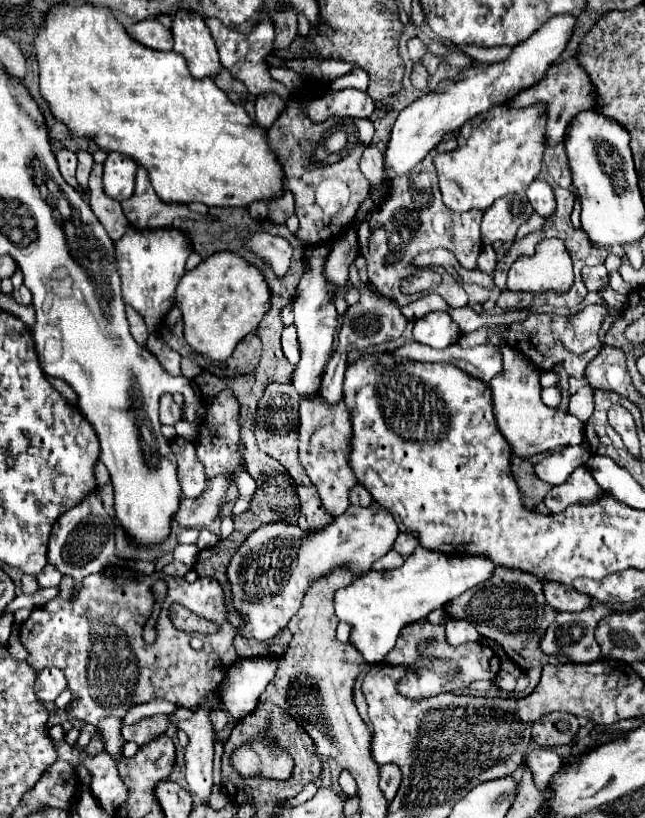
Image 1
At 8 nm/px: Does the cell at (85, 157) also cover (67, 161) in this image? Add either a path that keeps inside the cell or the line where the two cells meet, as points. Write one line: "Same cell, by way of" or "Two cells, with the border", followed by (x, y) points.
Two cells, with the border (75, 149), (75, 155), (77, 156), (78, 161), (76, 168), (76, 178), (78, 184), (81, 185), (81, 187), (84, 189), (85, 194)

